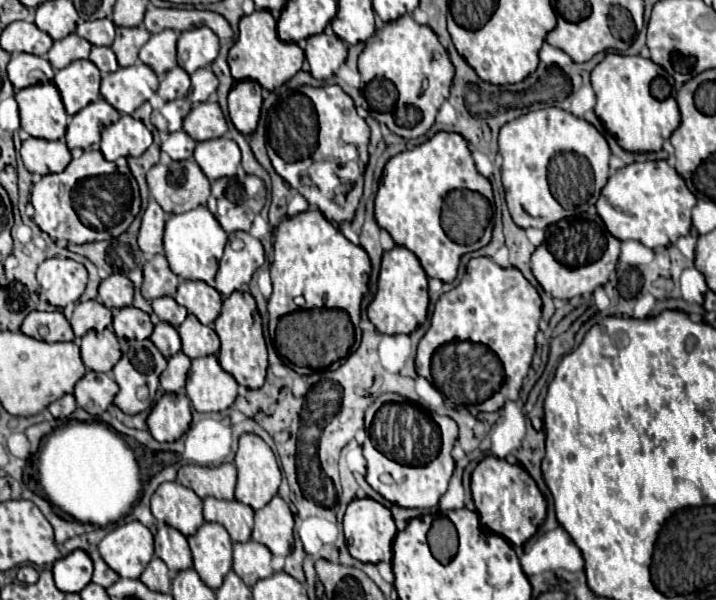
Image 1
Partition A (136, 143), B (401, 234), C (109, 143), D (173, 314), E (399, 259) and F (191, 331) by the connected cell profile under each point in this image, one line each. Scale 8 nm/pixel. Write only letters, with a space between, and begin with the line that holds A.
A C
B
D
E
F

